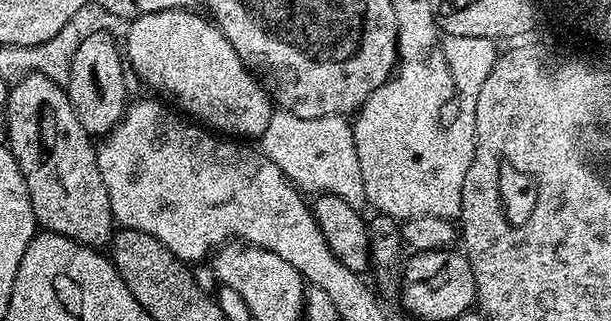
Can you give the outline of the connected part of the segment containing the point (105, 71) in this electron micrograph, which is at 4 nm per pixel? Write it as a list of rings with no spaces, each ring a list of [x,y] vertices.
[[[85,32],[70,65],[66,91],[74,106],[74,114],[78,114],[78,122],[82,122],[84,129],[93,138],[107,136],[112,127],[124,117],[124,109],[130,103],[129,92],[123,85],[123,70],[126,64],[122,59],[121,45],[119,48],[116,42],[117,37],[108,32]]]

